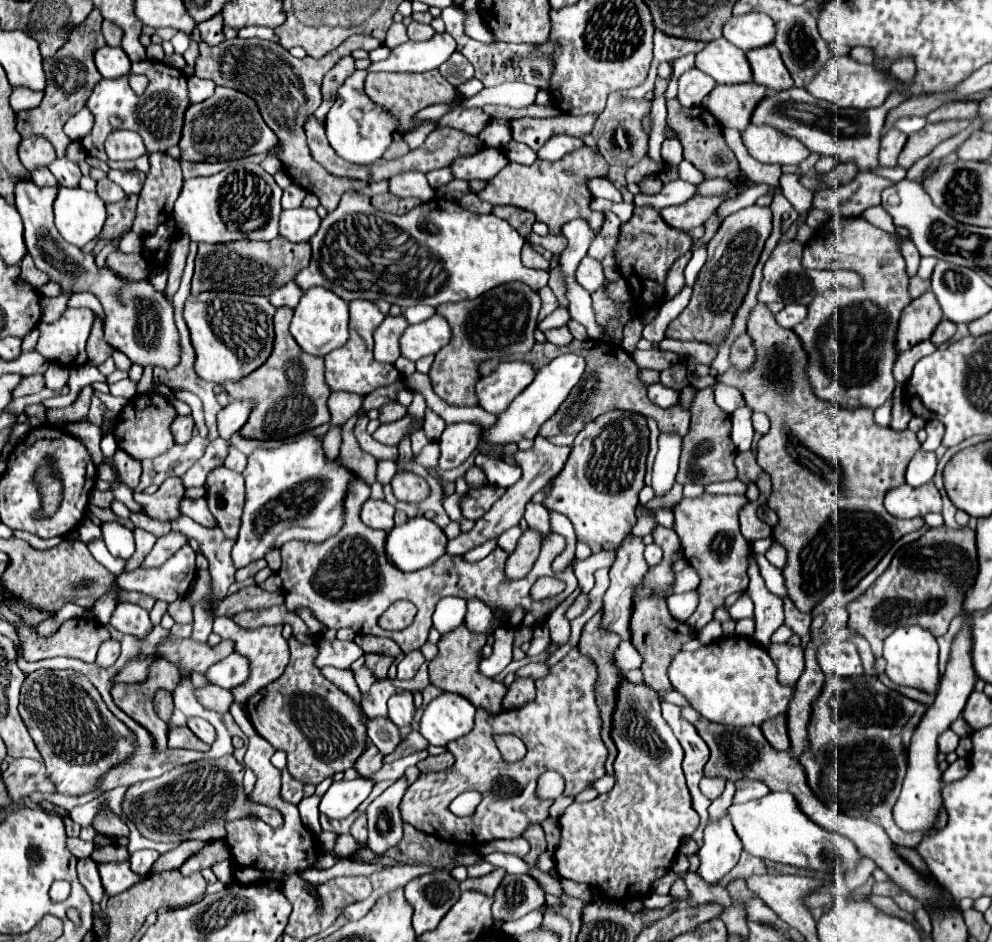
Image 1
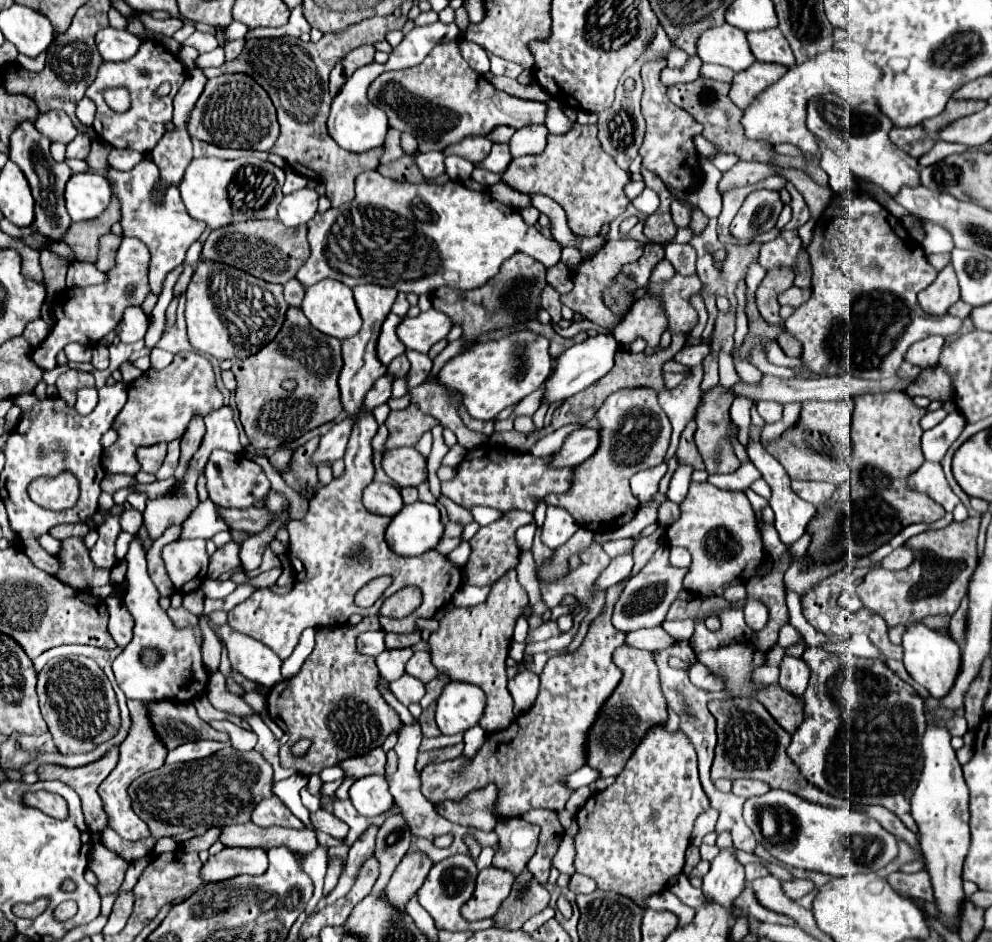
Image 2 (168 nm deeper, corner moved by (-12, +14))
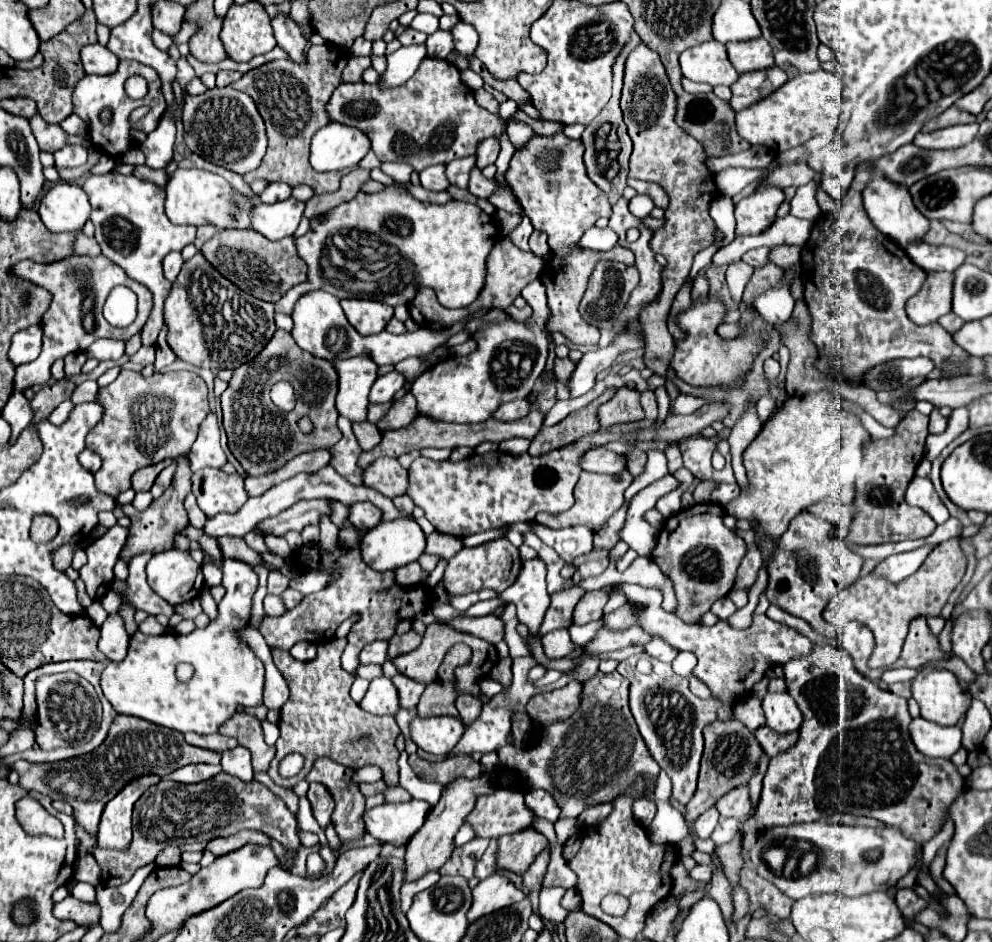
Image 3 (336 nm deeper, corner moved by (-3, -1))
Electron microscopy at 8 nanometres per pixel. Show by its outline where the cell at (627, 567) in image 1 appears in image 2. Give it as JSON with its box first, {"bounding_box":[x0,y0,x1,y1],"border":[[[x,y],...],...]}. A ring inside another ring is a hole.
{"bounding_box":[422,577,628,819],"border":[[[628,577],[606,591],[602,613],[592,621],[584,643],[574,653],[548,659],[540,673],[540,693],[528,711],[518,715],[508,729],[488,733],[474,757],[462,755],[452,761],[428,763],[422,769],[422,795],[432,805],[444,801],[460,803],[470,791],[492,783],[498,787],[494,815],[500,819],[522,817],[536,807],[552,811],[564,809],[572,795],[564,779],[588,763],[588,733],[602,705],[622,679],[622,671],[614,665],[612,653],[624,643],[626,633],[612,625],[612,613],[626,583]]]}

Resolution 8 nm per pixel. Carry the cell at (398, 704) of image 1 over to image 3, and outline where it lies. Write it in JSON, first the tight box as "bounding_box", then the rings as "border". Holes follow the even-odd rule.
{"bounding_box":[359,678,399,716],"border":[[[375,678],[375,680],[371,680],[369,690],[363,696],[363,700],[359,702],[359,706],[361,706],[361,710],[365,710],[369,714],[393,716],[399,710],[399,696],[389,678]]]}

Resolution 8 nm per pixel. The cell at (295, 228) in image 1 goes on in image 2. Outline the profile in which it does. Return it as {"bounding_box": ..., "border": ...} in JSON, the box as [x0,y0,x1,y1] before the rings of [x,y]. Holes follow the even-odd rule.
{"bounding_box":[278,189,318,227],"border":[[[302,189],[284,197],[278,209],[278,219],[288,227],[308,223],[318,213],[318,193],[314,189]]]}

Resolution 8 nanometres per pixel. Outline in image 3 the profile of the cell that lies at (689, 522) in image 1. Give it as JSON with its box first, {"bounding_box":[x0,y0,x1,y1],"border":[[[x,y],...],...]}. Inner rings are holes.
{"bounding_box":[651,502,747,624],"border":[[[713,502],[679,510],[675,516],[667,518],[657,536],[657,546],[651,552],[653,562],[661,568],[661,572],[669,574],[675,584],[677,608],[673,614],[685,624],[699,624],[711,604],[727,596],[733,588],[739,562],[747,552],[745,542],[733,534],[733,530],[725,528],[723,516],[725,510]]]}

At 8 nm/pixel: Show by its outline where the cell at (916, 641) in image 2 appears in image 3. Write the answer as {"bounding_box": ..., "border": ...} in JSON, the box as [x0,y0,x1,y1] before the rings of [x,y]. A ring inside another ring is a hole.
{"bounding_box":[911,668,971,726],"border":[[[943,668],[919,670],[911,690],[921,708],[921,718],[941,726],[955,726],[971,706],[971,696],[965,694],[955,674]]]}

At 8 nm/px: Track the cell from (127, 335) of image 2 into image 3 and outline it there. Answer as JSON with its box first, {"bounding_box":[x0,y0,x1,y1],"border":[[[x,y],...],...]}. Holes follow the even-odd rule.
{"bounding_box":[85,338,125,360],"border":[[[101,338],[101,340],[93,342],[85,350],[85,354],[87,354],[87,358],[95,358],[95,360],[119,360],[125,354],[125,342]]]}

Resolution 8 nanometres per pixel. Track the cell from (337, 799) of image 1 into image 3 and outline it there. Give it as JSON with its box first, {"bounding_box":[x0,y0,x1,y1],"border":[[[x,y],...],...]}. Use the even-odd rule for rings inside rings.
{"bounding_box":[363,800,431,846],"border":[[[409,800],[403,804],[381,804],[363,814],[367,832],[383,844],[407,846],[413,834],[423,826],[425,812],[431,806],[421,800]]]}

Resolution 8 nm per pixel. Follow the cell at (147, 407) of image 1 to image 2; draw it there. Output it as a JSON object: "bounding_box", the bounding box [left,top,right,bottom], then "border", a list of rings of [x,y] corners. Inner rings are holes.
{"bounding_box":[102,351,224,475],"border":[[[194,351],[174,355],[174,361],[162,371],[148,369],[128,387],[128,401],[120,411],[120,417],[116,417],[112,425],[118,431],[118,441],[112,447],[104,449],[102,455],[104,469],[108,473],[136,475],[138,473],[136,471],[138,461],[134,455],[136,447],[180,439],[184,435],[184,429],[188,427],[188,421],[194,415],[210,413],[212,409],[218,409],[222,405],[224,405],[222,393],[214,385],[214,373],[210,361]]]}

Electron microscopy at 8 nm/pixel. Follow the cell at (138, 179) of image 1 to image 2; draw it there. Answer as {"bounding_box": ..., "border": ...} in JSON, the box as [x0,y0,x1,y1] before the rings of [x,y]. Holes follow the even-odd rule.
{"bounding_box":[106,159,206,295],"border":[[[142,159],[130,171],[110,169],[106,173],[106,177],[114,181],[112,193],[122,203],[122,221],[120,223],[124,227],[124,235],[142,239],[148,245],[148,249],[150,249],[150,255],[152,255],[150,257],[150,265],[152,265],[150,271],[152,273],[148,273],[148,283],[150,283],[150,289],[156,295],[160,295],[162,281],[164,281],[166,273],[184,261],[188,247],[200,237],[200,233],[204,231],[206,225],[202,221],[192,219],[188,215],[188,211],[186,211],[186,207],[182,203],[182,197],[180,197],[178,187],[168,187],[166,197],[164,197],[164,205],[154,205],[152,203],[150,191],[158,183],[160,173],[158,173],[158,167],[152,161],[148,161],[148,159]]]}

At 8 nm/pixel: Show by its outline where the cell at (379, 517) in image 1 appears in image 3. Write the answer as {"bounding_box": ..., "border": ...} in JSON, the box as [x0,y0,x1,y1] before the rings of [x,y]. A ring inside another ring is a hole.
{"bounding_box":[349,502,381,530],"border":[[[359,502],[349,508],[349,522],[359,530],[371,530],[381,522],[379,508],[375,508],[371,502]]]}

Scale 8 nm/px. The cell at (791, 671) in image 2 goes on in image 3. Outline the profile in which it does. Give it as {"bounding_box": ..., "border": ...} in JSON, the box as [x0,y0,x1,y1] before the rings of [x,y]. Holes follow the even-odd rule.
{"bounding_box":[763,692,803,734],"border":[[[785,692],[767,694],[763,698],[763,710],[767,716],[767,726],[777,734],[787,734],[801,728],[803,714],[795,700],[791,700]]]}

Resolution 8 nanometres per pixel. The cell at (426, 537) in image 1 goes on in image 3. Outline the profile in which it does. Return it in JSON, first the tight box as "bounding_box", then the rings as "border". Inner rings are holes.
{"bounding_box":[361,520,425,572],"border":[[[415,520],[379,522],[361,538],[363,560],[379,572],[415,562],[425,550],[425,534]]]}

